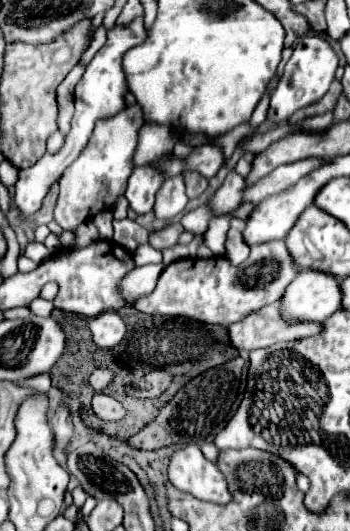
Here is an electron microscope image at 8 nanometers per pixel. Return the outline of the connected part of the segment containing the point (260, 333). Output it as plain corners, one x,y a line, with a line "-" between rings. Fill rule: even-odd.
278,300
246,316
244,320
232,324
228,330
230,330
230,340
234,342
234,348
254,350
254,348
266,348
278,342
316,336
318,332
322,332
322,324
316,324
316,322
286,324
286,320
282,318
280,300

